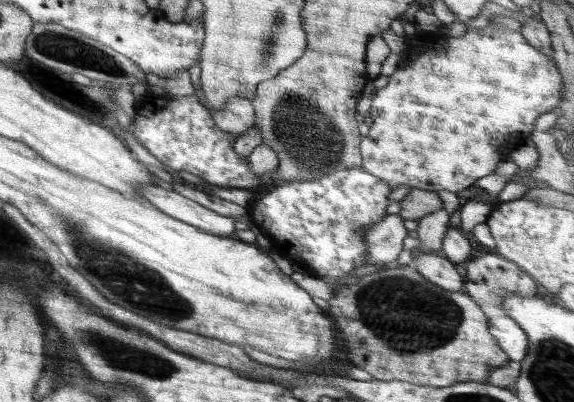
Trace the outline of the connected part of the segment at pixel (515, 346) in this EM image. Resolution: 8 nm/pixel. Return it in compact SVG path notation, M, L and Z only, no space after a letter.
M510 316L489 319L488 331L496 338L496 343L507 353L510 360L521 362L528 353L528 338Z

